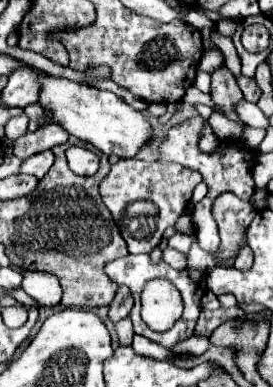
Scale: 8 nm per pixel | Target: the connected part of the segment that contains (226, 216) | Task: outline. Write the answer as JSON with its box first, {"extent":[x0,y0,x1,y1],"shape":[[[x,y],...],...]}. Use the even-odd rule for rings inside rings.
{"extent":[212,193,256,267],"shape":[[[220,193],[214,199],[212,213],[220,227],[222,239],[216,263],[226,263],[226,267],[232,267],[232,261],[236,259],[240,245],[244,245],[242,233],[254,219],[256,209],[248,201],[238,199],[234,193]]]}

